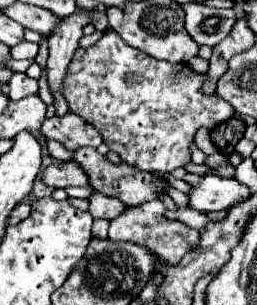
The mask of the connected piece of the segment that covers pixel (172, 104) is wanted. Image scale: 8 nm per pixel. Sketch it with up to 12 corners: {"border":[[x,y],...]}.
{"border":[[106,30],[62,96],[122,162],[172,172],[232,118],[204,76]]}

